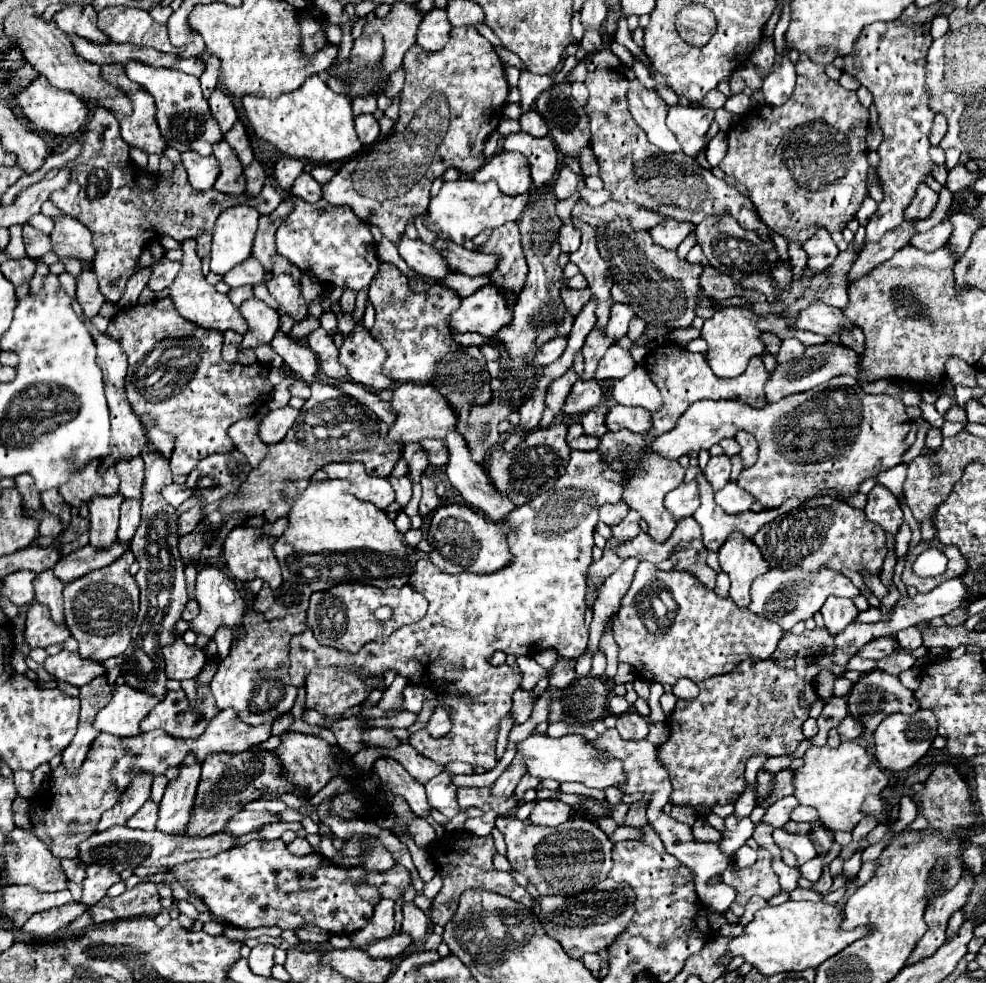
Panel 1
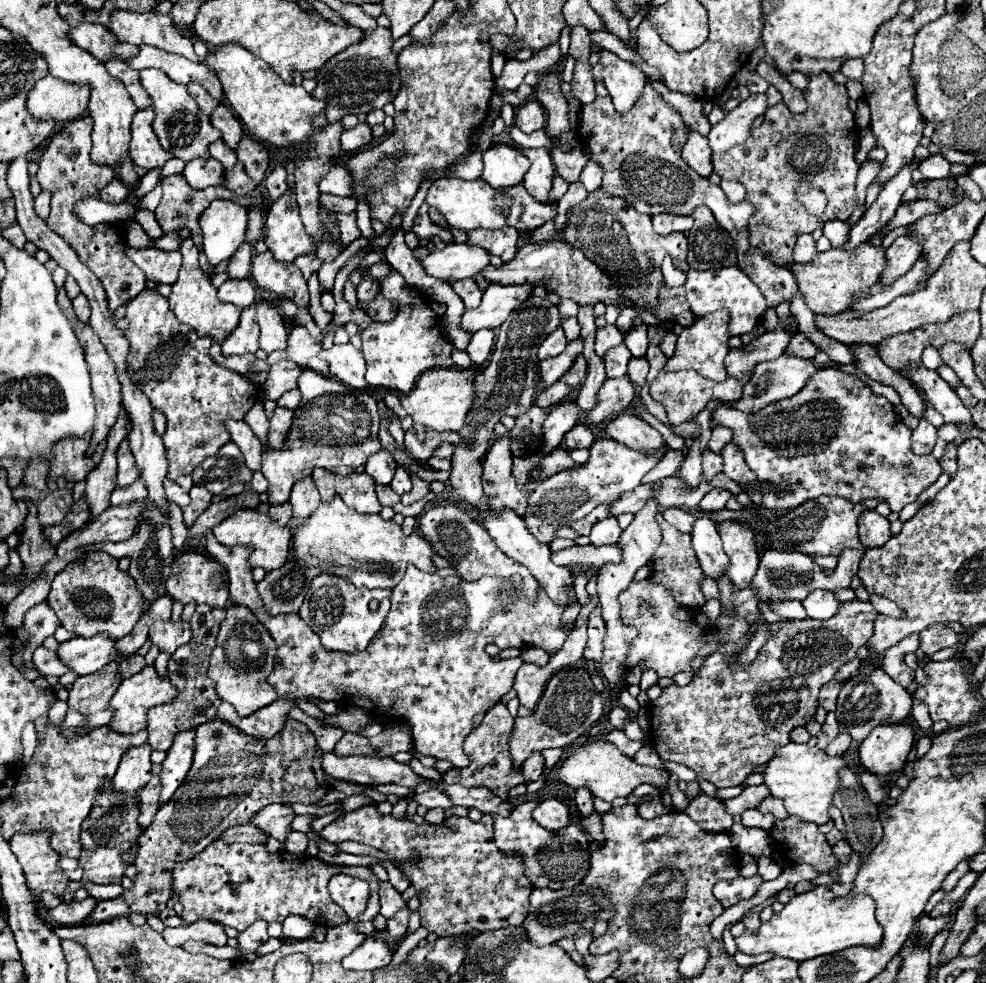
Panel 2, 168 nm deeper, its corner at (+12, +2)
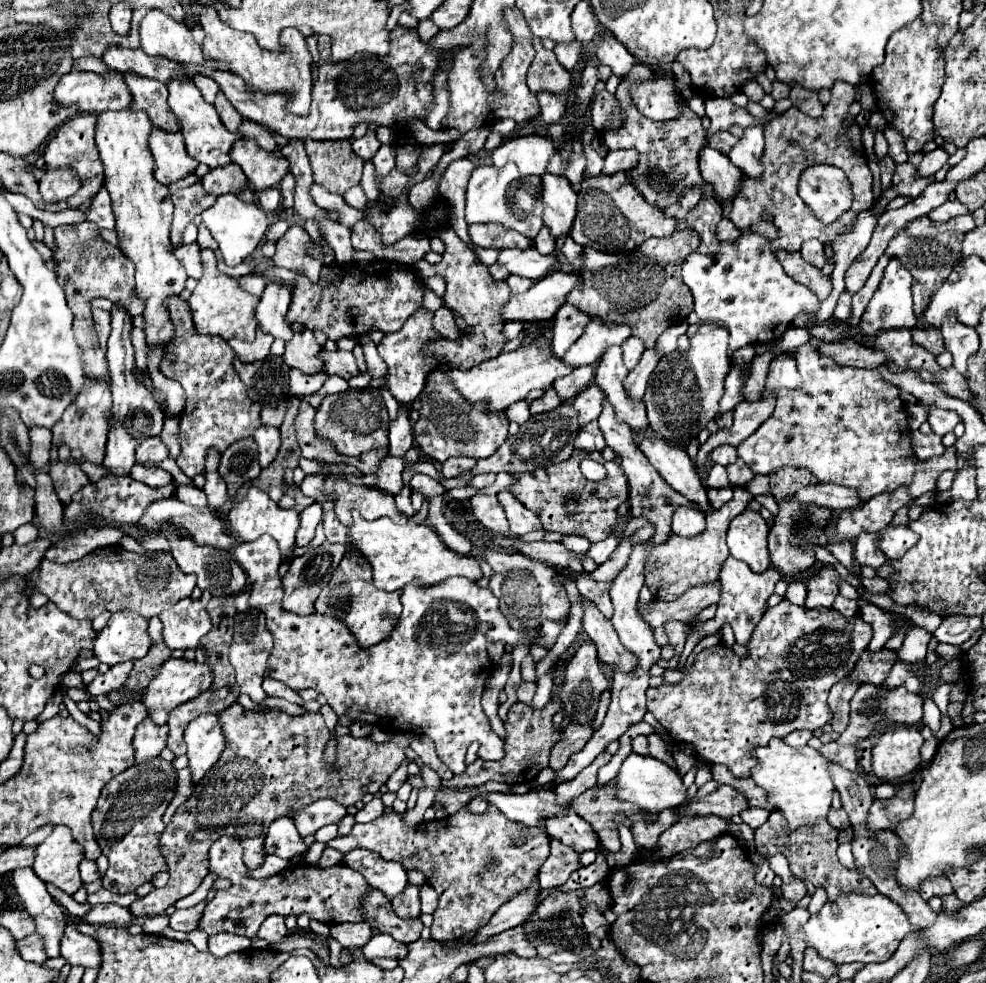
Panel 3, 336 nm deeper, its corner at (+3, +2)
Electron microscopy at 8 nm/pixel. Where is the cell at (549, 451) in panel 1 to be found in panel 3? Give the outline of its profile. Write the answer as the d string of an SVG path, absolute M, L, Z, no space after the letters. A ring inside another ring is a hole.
M591 383L585 391L581 391L581 395L573 399L573 407L577 411L577 421L581 423L581 427L585 427L585 423L595 421L599 417L601 399L603 399L603 393L595 383Z

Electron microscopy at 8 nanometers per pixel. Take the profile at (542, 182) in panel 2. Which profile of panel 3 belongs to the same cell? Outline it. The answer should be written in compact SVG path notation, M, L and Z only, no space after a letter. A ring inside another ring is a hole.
M543 173L541 175L543 183L543 221L551 229L553 237L565 235L571 231L573 217L575 217L575 207L577 207L577 193L573 191L571 183L563 175L553 175L553 173Z

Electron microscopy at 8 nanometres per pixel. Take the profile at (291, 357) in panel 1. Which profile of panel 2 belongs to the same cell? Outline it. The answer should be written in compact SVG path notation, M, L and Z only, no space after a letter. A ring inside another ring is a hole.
M258 301L254 309L256 309L256 323L260 325L260 349L264 349L266 353L282 351L286 347L288 329L278 305Z

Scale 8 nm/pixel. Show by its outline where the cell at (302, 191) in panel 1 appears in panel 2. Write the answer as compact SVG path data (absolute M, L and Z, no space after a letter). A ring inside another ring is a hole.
M322 195L322 203L328 209L340 211L340 213L352 213L356 209L356 201L348 197L336 197L336 195Z

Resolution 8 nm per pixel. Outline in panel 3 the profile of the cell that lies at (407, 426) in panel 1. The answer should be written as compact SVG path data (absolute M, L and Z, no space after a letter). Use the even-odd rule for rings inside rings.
M535 339L529 345L521 345L515 351L501 353L489 361L483 361L467 371L449 367L445 371L451 385L461 393L463 399L469 403L485 403L485 411L503 411L509 405L521 401L529 391L533 389L547 389L557 377L563 377L571 371L571 367L565 367L561 359L557 359L551 351L551 343L545 339Z

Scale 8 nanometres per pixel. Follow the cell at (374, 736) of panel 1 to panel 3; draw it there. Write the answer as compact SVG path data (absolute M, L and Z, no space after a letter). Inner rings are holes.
M233 703L223 713L219 713L219 725L227 743L225 753L221 753L213 769L209 769L205 777L199 783L195 783L193 795L175 811L171 823L165 827L159 839L161 857L165 859L167 871L169 871L169 883L163 889L153 889L145 897L139 897L135 903L131 903L129 911L135 917L161 915L177 899L191 895L207 877L209 847L221 835L233 835L241 843L245 843L245 865L249 869L257 869L265 857L263 839L269 829L269 823L273 823L277 817L287 815L287 811L299 809L317 799L333 799L345 807L355 805L359 799L363 799L365 793L379 791L379 787L389 779L389 775L407 759L405 749L411 745L411 733L393 733L383 743L375 743L369 737L343 735L339 737L339 743L337 743L337 761L329 769L329 765L323 761L323 754L331 733L327 725L323 723L323 717L317 713L305 713L301 717L287 715L279 709L257 713L257 711L243 709L239 703Z

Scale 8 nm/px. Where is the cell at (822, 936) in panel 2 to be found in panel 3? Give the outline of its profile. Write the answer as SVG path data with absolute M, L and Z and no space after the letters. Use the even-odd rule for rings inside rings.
M841 895L833 903L825 903L821 911L813 913L799 933L805 937L805 945L813 947L823 959L835 963L877 963L889 959L899 947L901 939L911 931L903 909L889 897L877 895Z

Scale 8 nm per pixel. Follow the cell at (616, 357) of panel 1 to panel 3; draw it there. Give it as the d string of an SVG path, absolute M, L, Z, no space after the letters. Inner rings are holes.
M629 337L629 339L625 339L625 343L623 343L621 347L623 347L625 367L627 367L627 369L633 369L633 367L639 363L639 359L641 359L641 355L643 355L643 351L645 351L643 341L637 339L637 337Z

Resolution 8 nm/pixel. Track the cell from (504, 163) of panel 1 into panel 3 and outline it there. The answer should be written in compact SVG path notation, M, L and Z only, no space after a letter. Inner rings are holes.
M525 135L505 139L493 151L493 165L505 167L507 161L513 161L521 175L543 175L549 163L549 157L555 153L553 141L549 137Z

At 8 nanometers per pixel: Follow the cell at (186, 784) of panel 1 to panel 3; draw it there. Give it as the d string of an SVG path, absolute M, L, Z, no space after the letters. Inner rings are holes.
M201 715L193 719L185 729L185 743L191 781L197 783L225 749L225 737L219 729L217 715Z

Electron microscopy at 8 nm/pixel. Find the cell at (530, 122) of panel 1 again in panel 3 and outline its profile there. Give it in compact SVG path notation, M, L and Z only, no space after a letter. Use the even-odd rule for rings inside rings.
M539 93L539 105L541 105L541 121L543 123L547 123L547 125L551 125L551 123L557 123L559 119L561 119L561 115L565 113L565 109L567 109L567 105L565 103L569 103L569 99L561 99L561 97L557 97L557 95L551 95L551 93Z

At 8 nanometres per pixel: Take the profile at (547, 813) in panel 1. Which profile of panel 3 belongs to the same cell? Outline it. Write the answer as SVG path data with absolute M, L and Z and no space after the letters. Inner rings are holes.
M567 807L561 815L549 817L545 825L551 837L559 839L561 843L573 847L579 853L599 847L599 839L593 827L585 819L581 819L575 811L571 811L571 807Z

